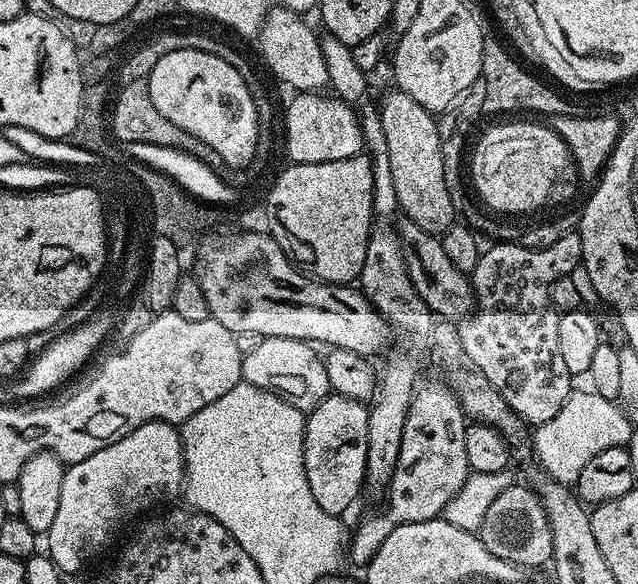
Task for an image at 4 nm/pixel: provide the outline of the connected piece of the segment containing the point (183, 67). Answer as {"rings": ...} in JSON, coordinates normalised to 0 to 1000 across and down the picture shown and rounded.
{"rings":[[[274,84],[248,104],[248,111],[234,122],[230,137],[235,173],[241,173],[241,182],[248,185],[248,193],[254,193],[254,200],[273,207],[279,221],[310,235],[310,241],[317,241],[329,257],[342,262],[342,269],[348,269],[354,283],[382,289],[387,279],[397,277],[400,248],[404,243],[404,193],[400,190],[398,170],[386,149],[386,140],[359,104],[351,104],[335,91],[318,89],[317,84]]]}

